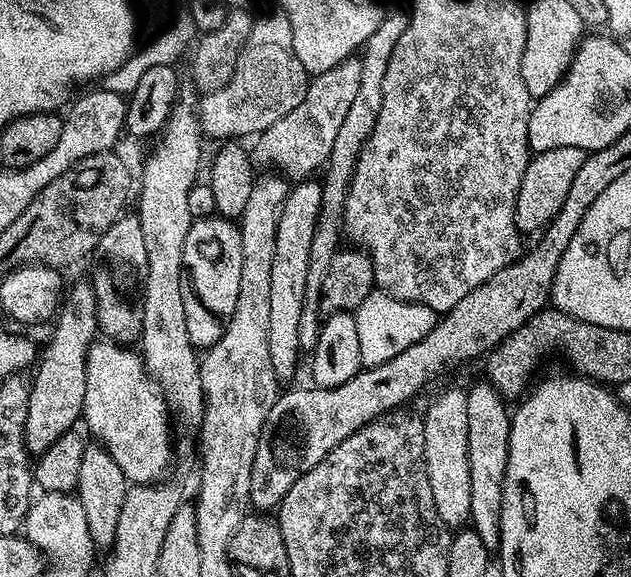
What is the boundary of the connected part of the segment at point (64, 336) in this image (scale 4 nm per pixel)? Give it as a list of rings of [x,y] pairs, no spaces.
[[[88,281],[68,287],[52,323],[53,335],[43,346],[43,353],[32,371],[25,421],[25,449],[36,456],[47,452],[59,436],[70,433],[78,425],[85,391],[85,355],[98,337],[95,292]]]

